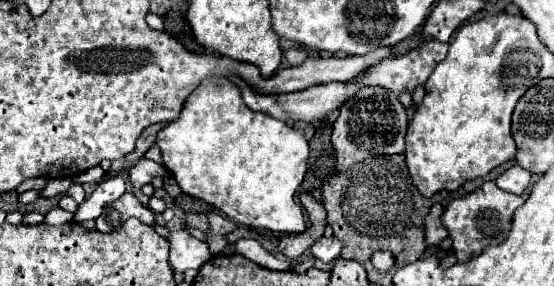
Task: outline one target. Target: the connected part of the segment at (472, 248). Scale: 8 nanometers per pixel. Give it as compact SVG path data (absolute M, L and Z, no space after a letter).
M485 182L473 194L465 196L465 198L459 198L459 200L453 200L445 208L441 220L447 226L449 236L453 240L457 260L465 262L473 254L477 254L481 248L491 246L491 244L499 244L501 240L505 240L505 234L509 234L509 230L511 230L513 212L523 204L525 204L523 196L509 194L509 192L501 190L495 182Z

